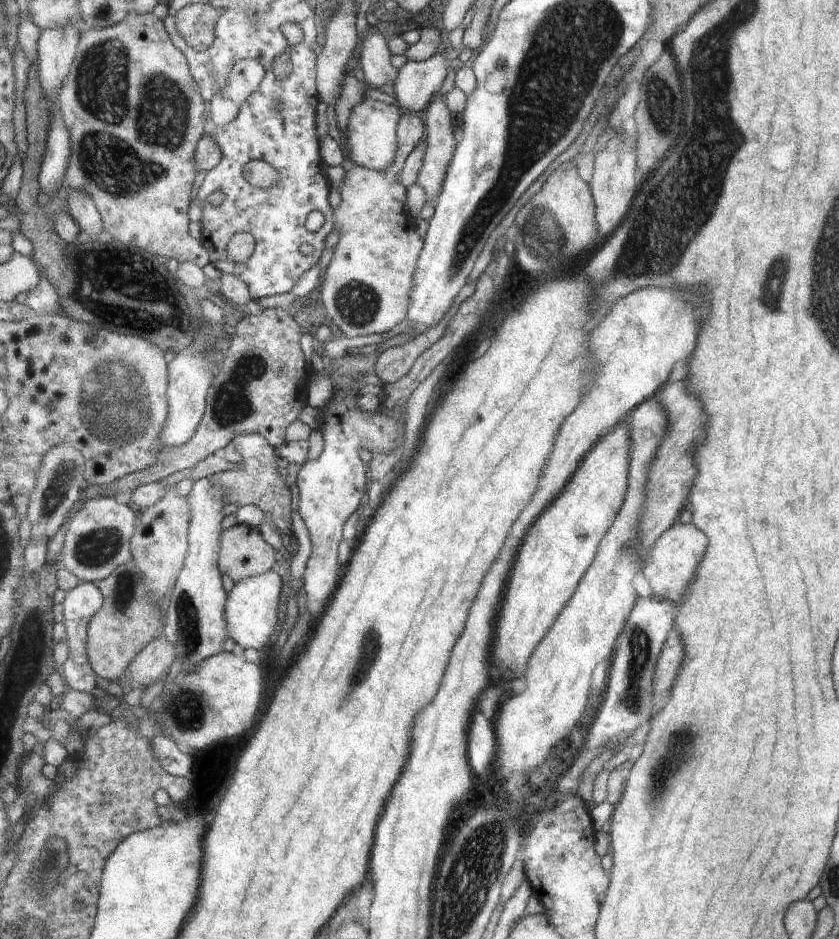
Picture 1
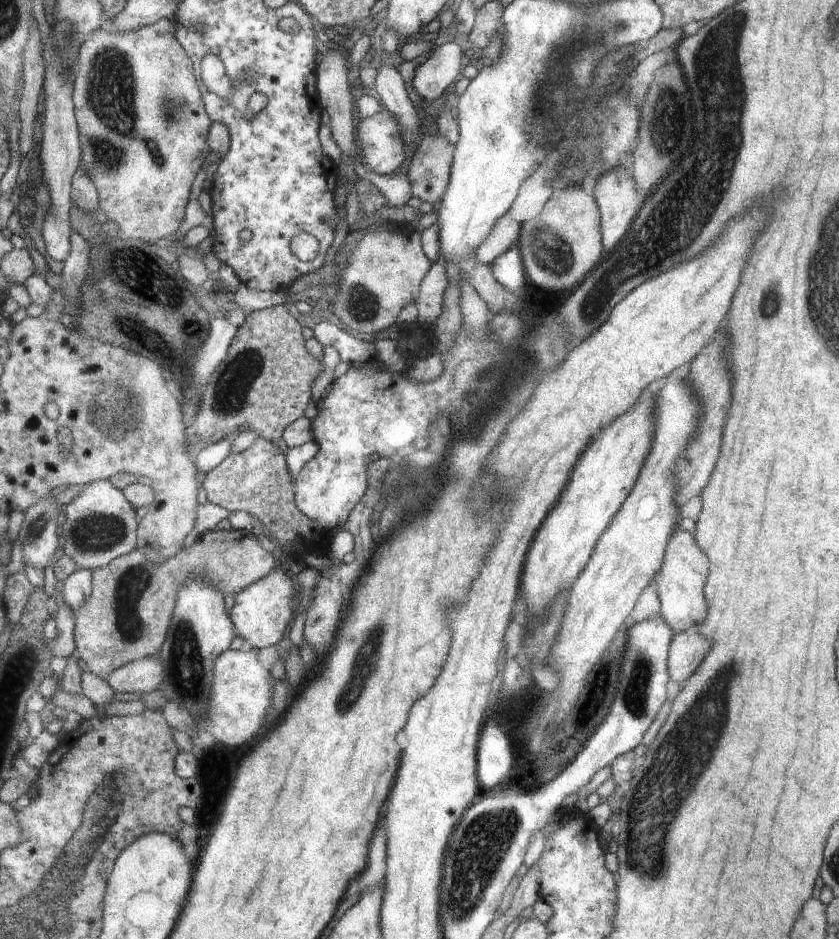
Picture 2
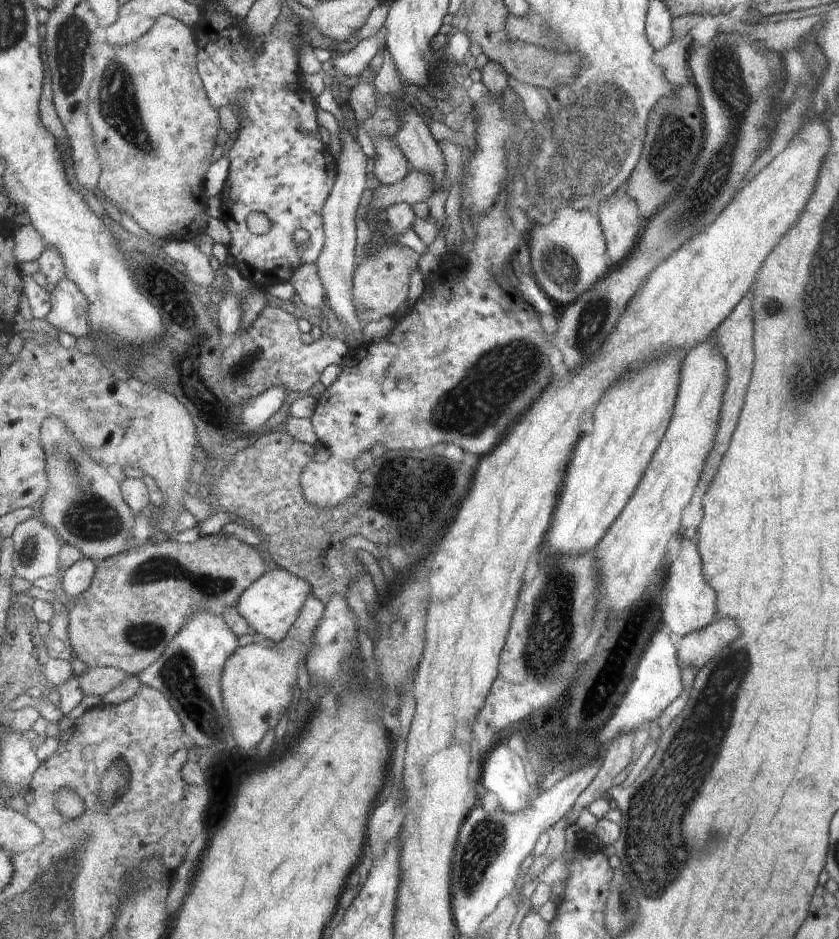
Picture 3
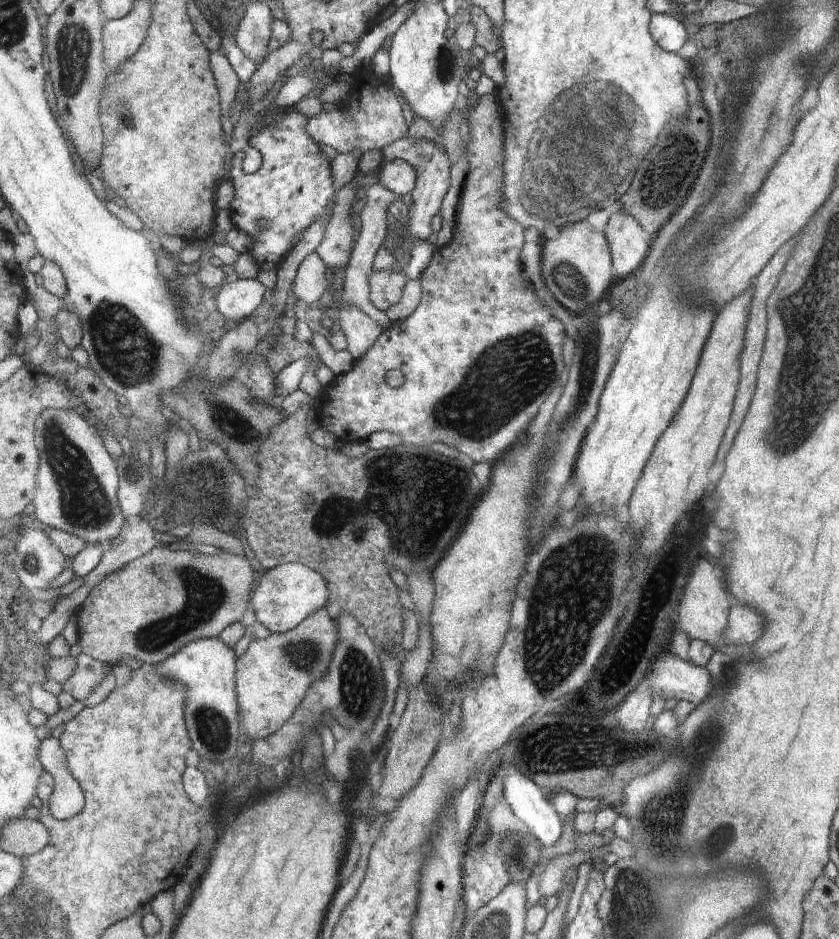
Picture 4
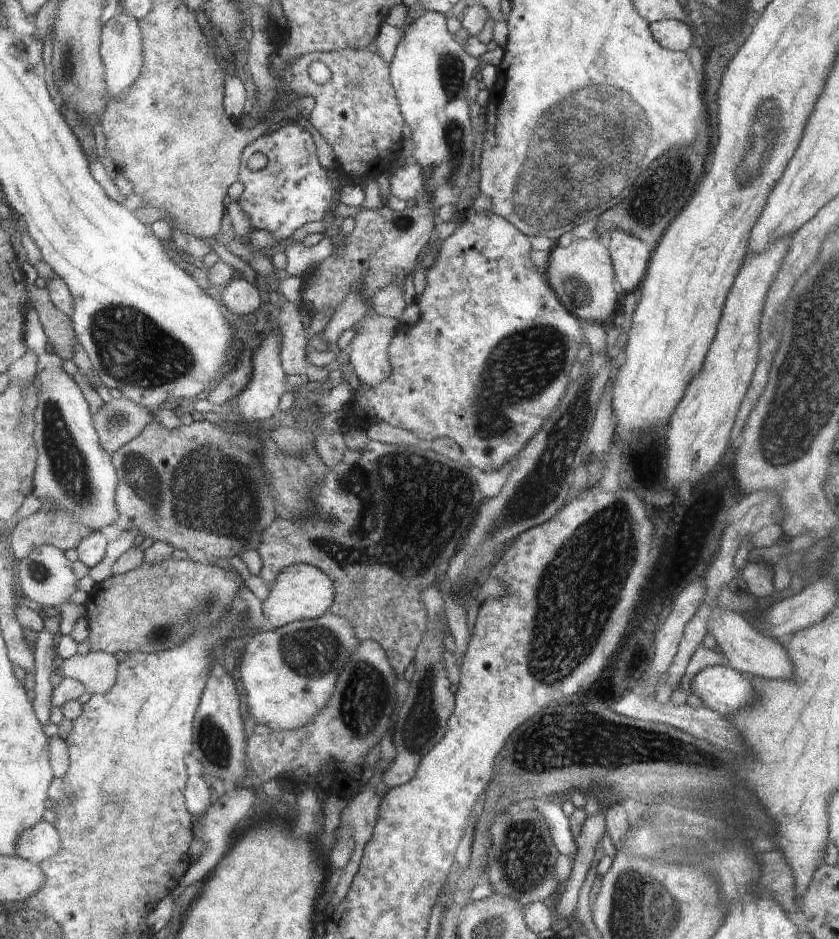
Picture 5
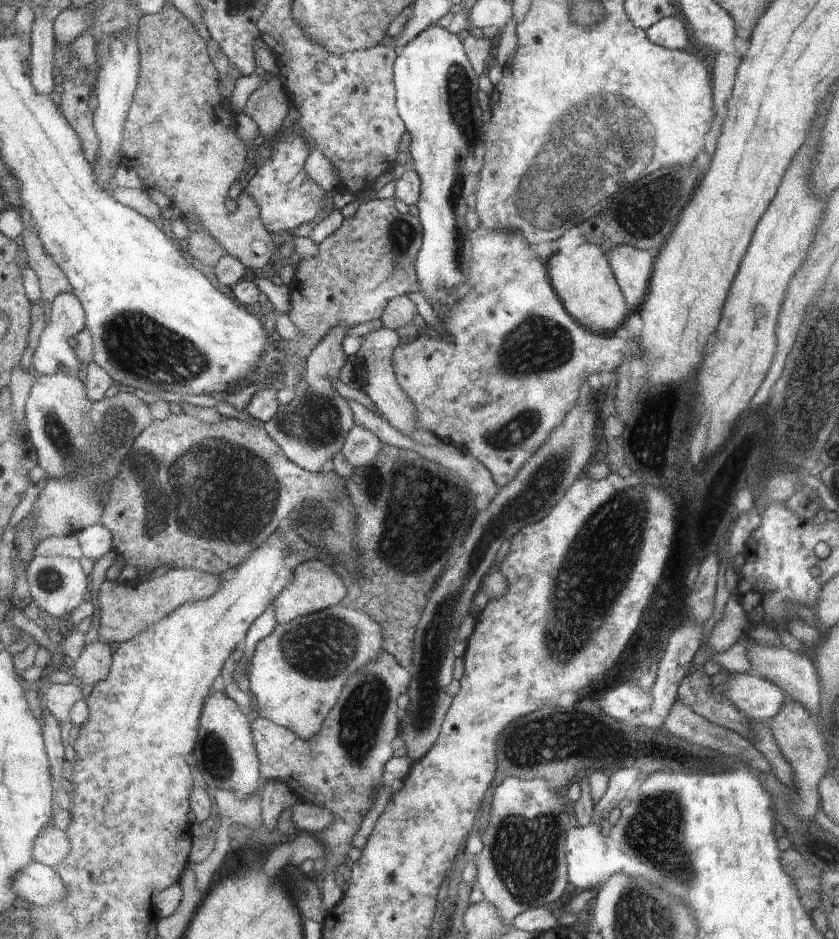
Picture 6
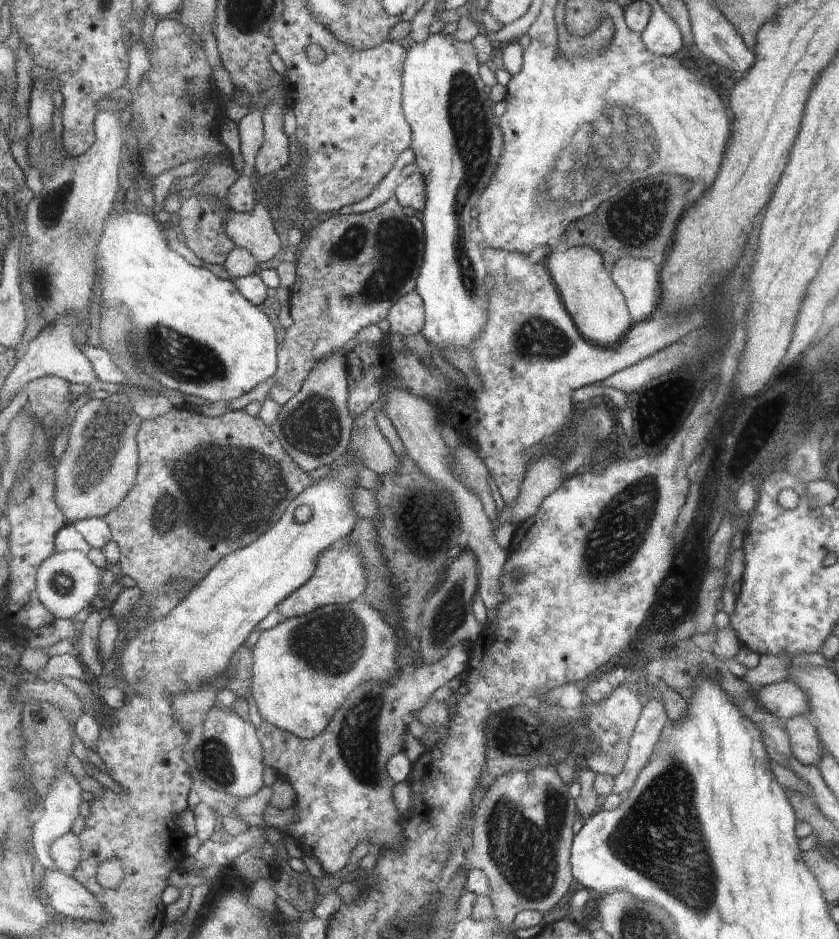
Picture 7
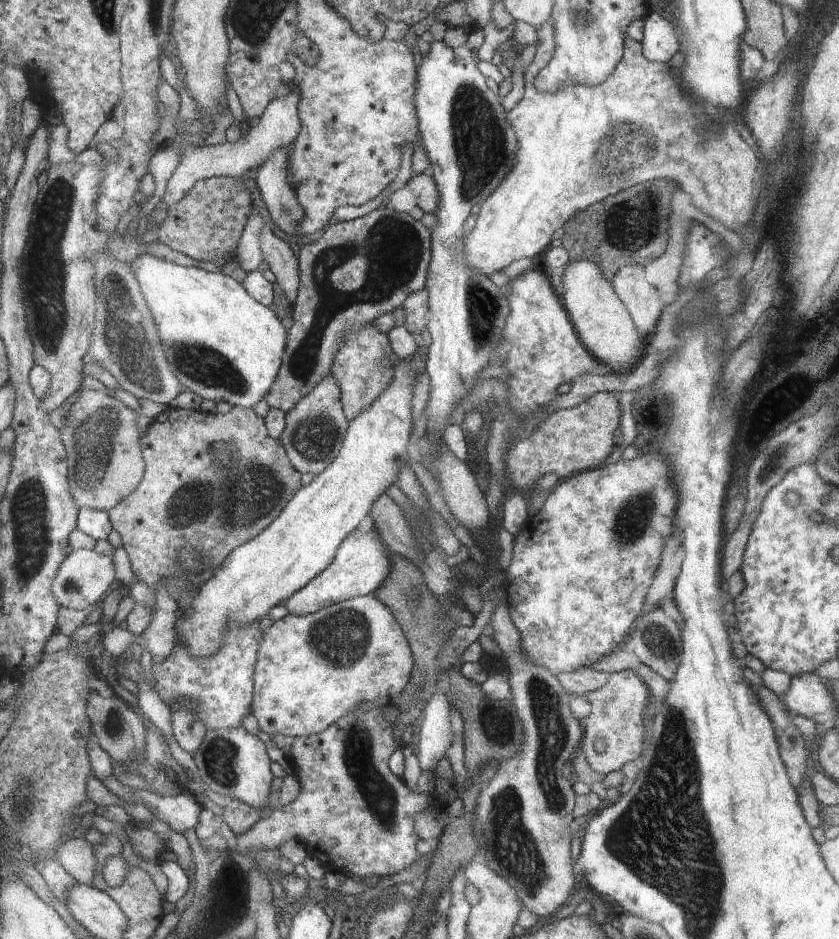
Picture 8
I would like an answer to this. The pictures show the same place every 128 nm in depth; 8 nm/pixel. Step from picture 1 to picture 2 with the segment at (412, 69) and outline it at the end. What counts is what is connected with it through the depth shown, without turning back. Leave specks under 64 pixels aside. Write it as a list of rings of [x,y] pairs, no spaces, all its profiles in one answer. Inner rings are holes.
[[[452,39],[441,46],[416,68],[412,84],[422,101],[436,100],[453,88],[453,82],[462,72],[462,48]]]

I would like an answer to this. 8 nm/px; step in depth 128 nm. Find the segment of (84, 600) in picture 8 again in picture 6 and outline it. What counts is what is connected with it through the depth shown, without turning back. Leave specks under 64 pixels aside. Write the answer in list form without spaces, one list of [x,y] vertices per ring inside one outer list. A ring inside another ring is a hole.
[[[39,554],[25,567],[32,599],[56,618],[66,619],[68,614],[72,614],[86,600],[88,590],[91,588],[90,574],[86,572],[81,560],[74,557]]]

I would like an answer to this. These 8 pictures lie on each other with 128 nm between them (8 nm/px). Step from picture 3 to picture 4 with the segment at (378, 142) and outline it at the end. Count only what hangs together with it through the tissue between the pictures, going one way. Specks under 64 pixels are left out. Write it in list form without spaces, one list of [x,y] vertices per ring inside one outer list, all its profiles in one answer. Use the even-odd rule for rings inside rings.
[[[401,159],[392,163],[382,162],[378,169],[379,183],[387,190],[394,192],[394,195],[401,198],[409,192],[413,193],[417,182],[415,169]]]

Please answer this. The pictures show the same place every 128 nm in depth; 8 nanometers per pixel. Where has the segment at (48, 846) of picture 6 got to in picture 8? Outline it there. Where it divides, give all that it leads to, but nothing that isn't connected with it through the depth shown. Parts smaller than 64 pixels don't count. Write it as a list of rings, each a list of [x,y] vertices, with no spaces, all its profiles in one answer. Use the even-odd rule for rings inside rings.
[[[84,837],[68,839],[67,844],[60,850],[59,860],[78,882],[94,884],[94,876],[99,873],[96,870],[98,858],[94,845]]]

